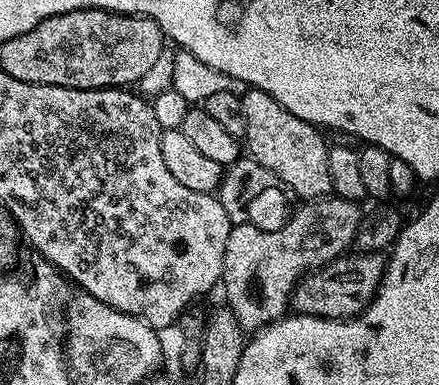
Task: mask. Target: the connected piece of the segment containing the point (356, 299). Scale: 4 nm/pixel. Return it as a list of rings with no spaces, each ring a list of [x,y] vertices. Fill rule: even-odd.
[[[365,252],[359,255],[344,254],[330,260],[322,268],[314,269],[299,280],[293,290],[290,307],[300,316],[324,316],[330,320],[350,320],[360,316],[379,289],[385,260],[380,253]]]

